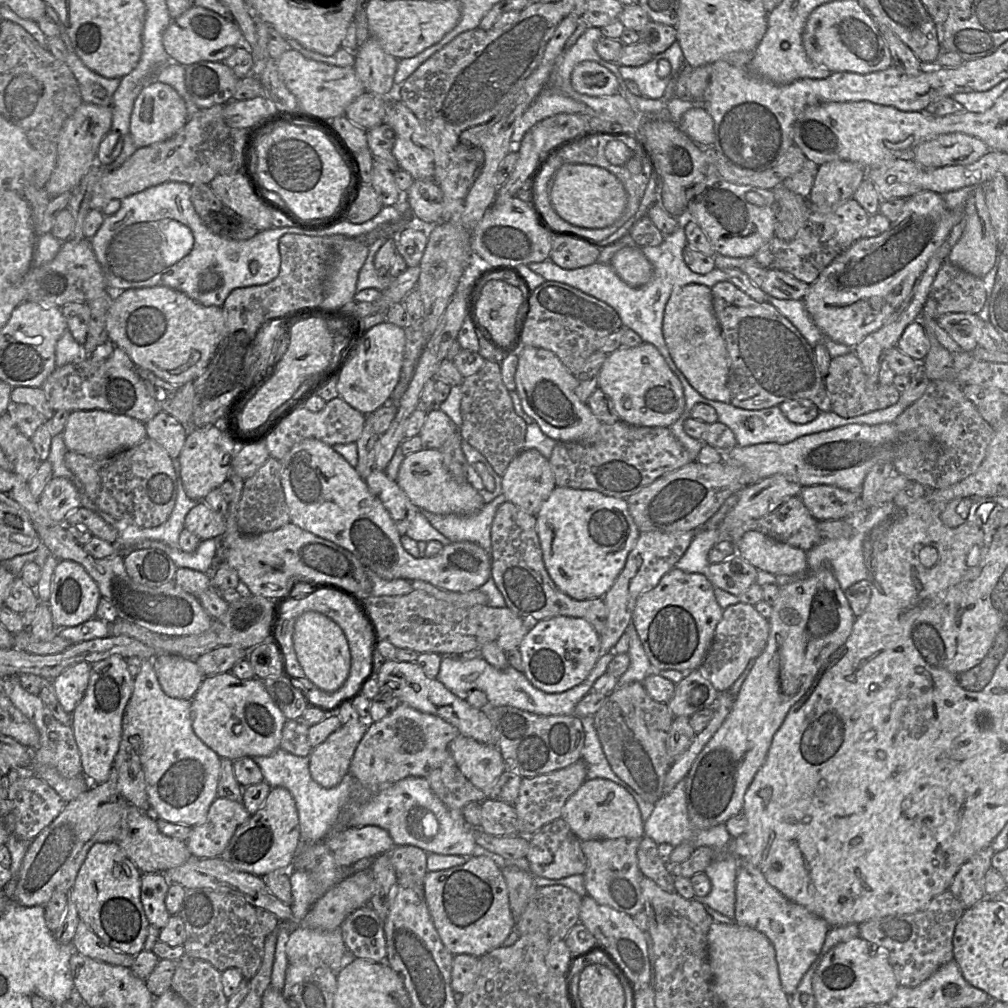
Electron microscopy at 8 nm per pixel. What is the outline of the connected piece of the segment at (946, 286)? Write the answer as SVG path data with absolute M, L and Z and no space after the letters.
M945 260L930 286L921 316L937 320L940 315L951 312L979 314L983 308L985 299L986 292L981 278L978 278Z

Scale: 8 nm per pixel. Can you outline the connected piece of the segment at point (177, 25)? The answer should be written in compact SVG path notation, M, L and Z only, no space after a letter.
M193 5L181 16L171 19L163 33L163 45L175 63L188 66L202 61L223 62L242 44L242 33L236 23L219 14Z

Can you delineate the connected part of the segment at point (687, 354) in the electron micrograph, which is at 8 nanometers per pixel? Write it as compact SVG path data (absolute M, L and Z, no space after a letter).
M687 284L675 289L665 307L663 336L674 363L694 389L707 399L731 402L727 385L730 359L715 315L711 288Z

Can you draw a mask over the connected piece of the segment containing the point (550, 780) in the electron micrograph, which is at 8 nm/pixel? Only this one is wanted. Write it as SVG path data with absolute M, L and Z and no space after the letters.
M583 759L575 763L534 778L522 778L519 794L514 803L518 818L518 836L531 837L544 825L562 817L566 801L587 779L587 764Z

